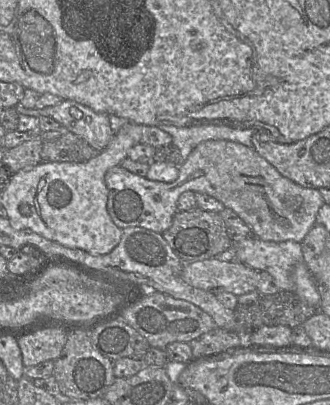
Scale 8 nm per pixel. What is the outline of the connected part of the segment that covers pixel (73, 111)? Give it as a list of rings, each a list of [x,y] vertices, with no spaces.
[[[73,100],[42,109],[28,109],[16,105],[19,114],[51,117],[75,135],[84,139],[97,151],[103,151],[114,137],[116,125],[107,113],[95,112],[91,108]]]

